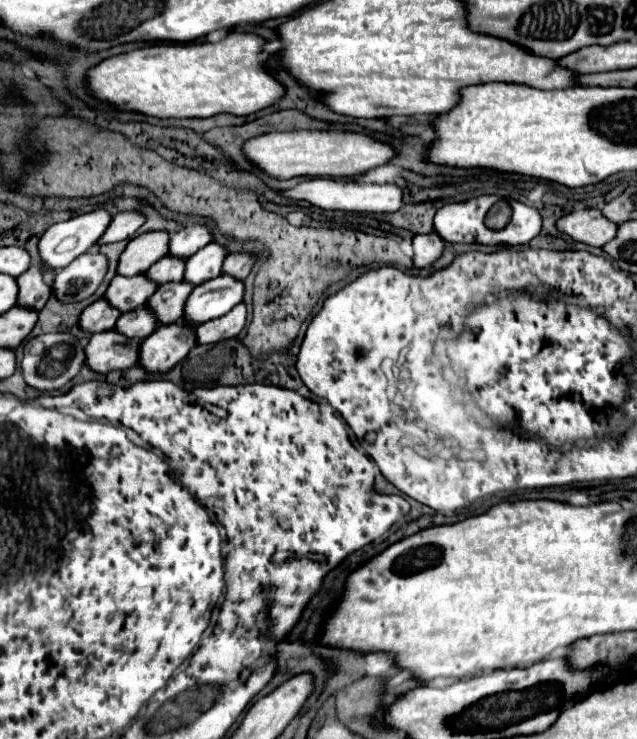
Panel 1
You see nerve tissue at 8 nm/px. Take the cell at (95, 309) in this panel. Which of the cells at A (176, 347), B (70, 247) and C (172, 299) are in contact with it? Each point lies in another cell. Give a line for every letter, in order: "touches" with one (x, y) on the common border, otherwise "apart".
A: apart
B: apart
C: apart

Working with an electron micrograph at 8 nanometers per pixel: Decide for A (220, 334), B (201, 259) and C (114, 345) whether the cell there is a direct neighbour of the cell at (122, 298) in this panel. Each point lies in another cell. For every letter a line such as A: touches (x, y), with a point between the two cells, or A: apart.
A: apart
B: apart
C: apart

